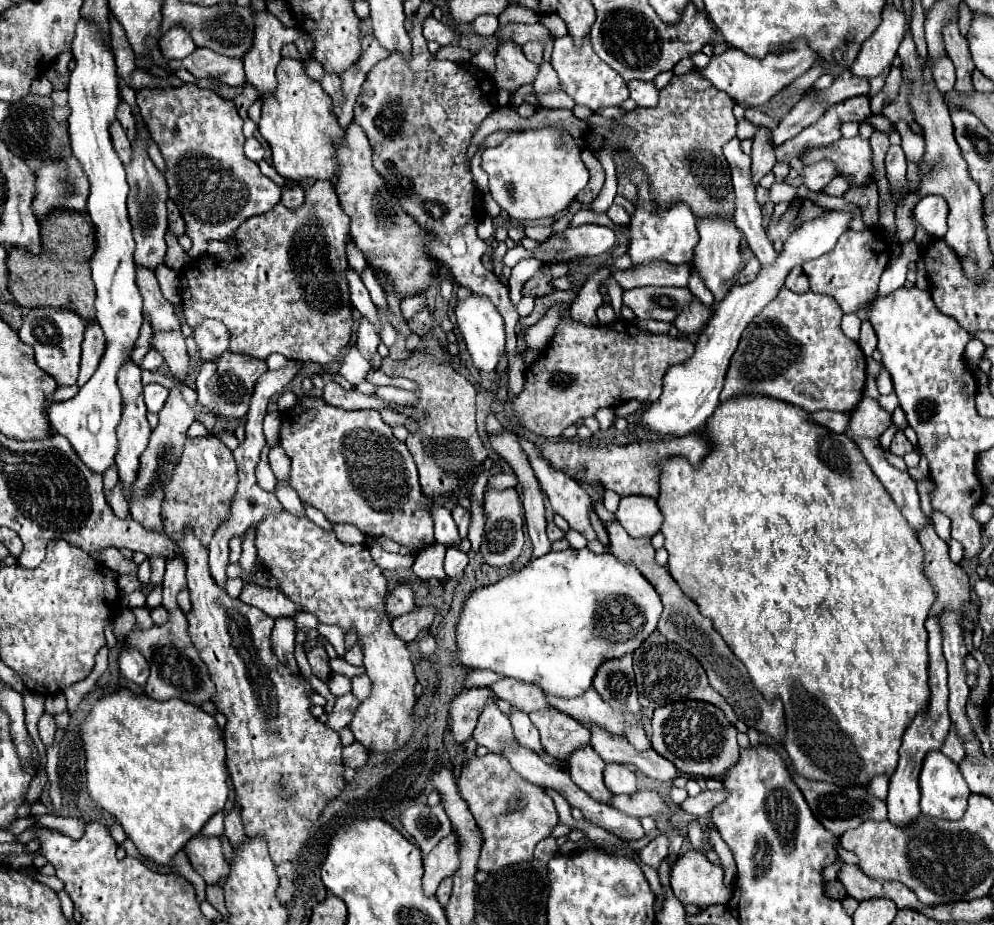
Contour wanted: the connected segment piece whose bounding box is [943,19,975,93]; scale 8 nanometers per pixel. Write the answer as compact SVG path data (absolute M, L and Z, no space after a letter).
M955 19L953 23L945 23L943 25L943 41L945 41L945 51L947 57L955 63L957 69L957 83L955 89L965 93L965 91L973 91L971 85L971 71L975 69L971 55L969 55L969 45L967 39L961 35L959 31L959 21Z

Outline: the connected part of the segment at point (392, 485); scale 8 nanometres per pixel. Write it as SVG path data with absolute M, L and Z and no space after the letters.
M299 397L297 405L283 413L279 445L291 459L289 485L299 493L303 503L323 511L331 523L351 523L365 535L389 537L411 549L415 555L425 547L435 545L429 499L421 491L413 457L407 445L391 433L391 427L377 411L345 411L341 407L327 405L319 397Z

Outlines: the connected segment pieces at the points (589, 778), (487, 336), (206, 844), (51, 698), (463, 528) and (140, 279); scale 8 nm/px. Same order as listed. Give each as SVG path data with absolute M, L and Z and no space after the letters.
M579 747L567 759L567 771L575 785L601 803L609 803L611 791L603 783L603 759L595 753L593 747Z
M471 293L467 299L457 301L455 317L457 317L457 327L467 345L467 351L473 359L473 365L481 371L493 371L499 363L501 353L505 351L505 323L497 307L485 295Z
M201 833L193 835L185 845L185 853L195 871L209 885L215 885L221 877L227 877L229 861L223 855L219 837L205 837Z
M59 691L59 693L53 693L53 695L47 695L45 711L47 711L49 715L57 715L57 713L67 711L67 699L65 699L65 695L63 695L61 691Z
M455 505L453 507L453 519L455 519L457 527L459 527L459 535L465 539L467 537L467 529L471 525L471 513L467 509L463 509L461 505Z
M137 265L137 285L143 295L143 313L149 315L151 327L155 331L179 329L179 321L173 313L173 305L161 295L155 271L143 265Z

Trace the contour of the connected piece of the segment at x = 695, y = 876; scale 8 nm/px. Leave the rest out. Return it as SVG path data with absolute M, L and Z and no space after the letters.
M697 849L687 851L675 861L671 871L671 889L683 905L725 905L731 899L731 889L723 885L723 867L711 863Z

